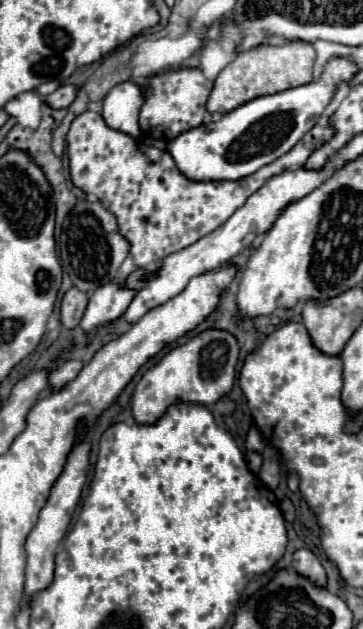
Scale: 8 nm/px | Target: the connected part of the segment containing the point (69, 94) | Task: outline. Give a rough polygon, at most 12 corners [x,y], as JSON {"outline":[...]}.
{"outline":[[64,83],[44,101],[54,107],[70,107],[78,87]]}

